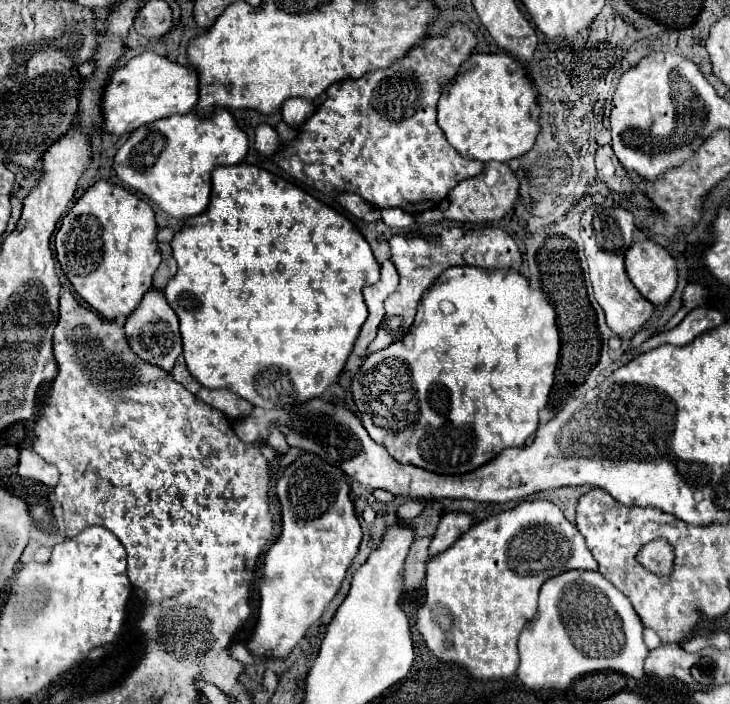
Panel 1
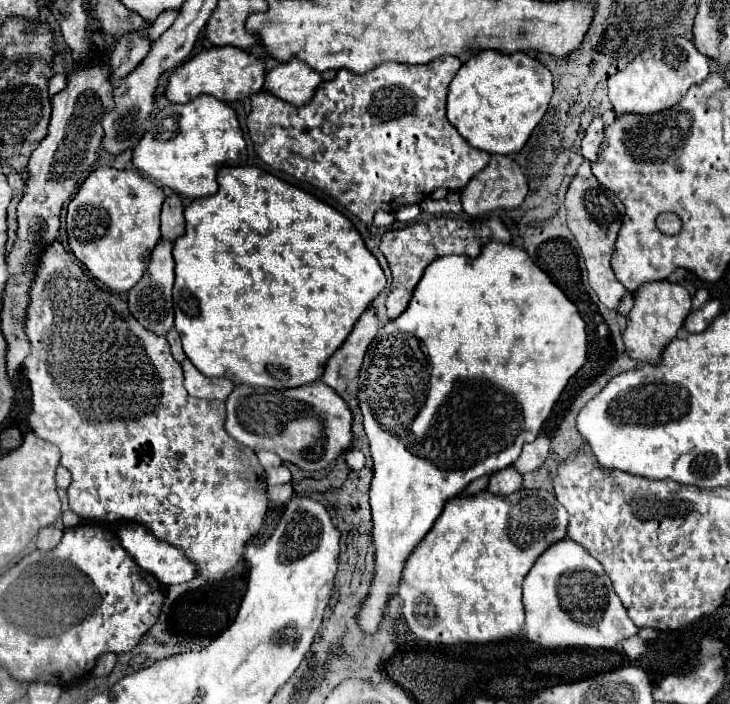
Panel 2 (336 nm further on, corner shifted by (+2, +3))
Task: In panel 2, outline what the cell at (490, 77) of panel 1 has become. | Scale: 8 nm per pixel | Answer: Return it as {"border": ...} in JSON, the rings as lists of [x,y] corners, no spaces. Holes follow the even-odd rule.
{"border":[[[484,50],[472,56],[468,62],[462,64],[454,80],[448,88],[448,120],[456,126],[456,130],[468,140],[470,146],[476,146],[478,150],[484,150],[488,154],[516,154],[522,150],[526,140],[530,138],[532,130],[542,120],[548,104],[552,98],[552,74],[550,70],[540,64],[536,58],[514,52],[514,54],[502,54],[494,50]]]}

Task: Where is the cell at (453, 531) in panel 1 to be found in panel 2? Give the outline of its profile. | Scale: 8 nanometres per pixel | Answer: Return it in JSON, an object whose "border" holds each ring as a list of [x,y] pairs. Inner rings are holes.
{"border":[[[508,466],[496,474],[490,476],[490,484],[488,484],[488,490],[494,492],[494,494],[512,494],[512,492],[518,492],[522,488],[522,474],[514,468],[514,466]]]}

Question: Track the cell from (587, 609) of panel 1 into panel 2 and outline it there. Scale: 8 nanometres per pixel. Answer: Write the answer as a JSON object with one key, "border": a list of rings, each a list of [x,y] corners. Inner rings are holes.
{"border":[[[570,538],[554,542],[538,556],[538,560],[534,562],[534,566],[523,580],[522,589],[526,616],[525,636],[530,642],[542,648],[568,648],[568,646],[618,648],[622,638],[638,634],[638,626],[628,618],[602,564]],[[574,584],[586,596],[586,602],[582,600],[580,594],[576,594],[576,598],[570,596],[570,592],[574,592],[570,590],[574,588]]]}

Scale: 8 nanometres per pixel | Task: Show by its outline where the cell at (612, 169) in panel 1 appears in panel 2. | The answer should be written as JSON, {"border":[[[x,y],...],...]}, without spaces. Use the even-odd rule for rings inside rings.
{"border":[[[596,116],[590,126],[586,128],[586,134],[582,138],[582,156],[588,158],[590,162],[594,162],[598,158],[598,148],[602,144],[602,138],[604,138],[604,122],[600,116]]]}

